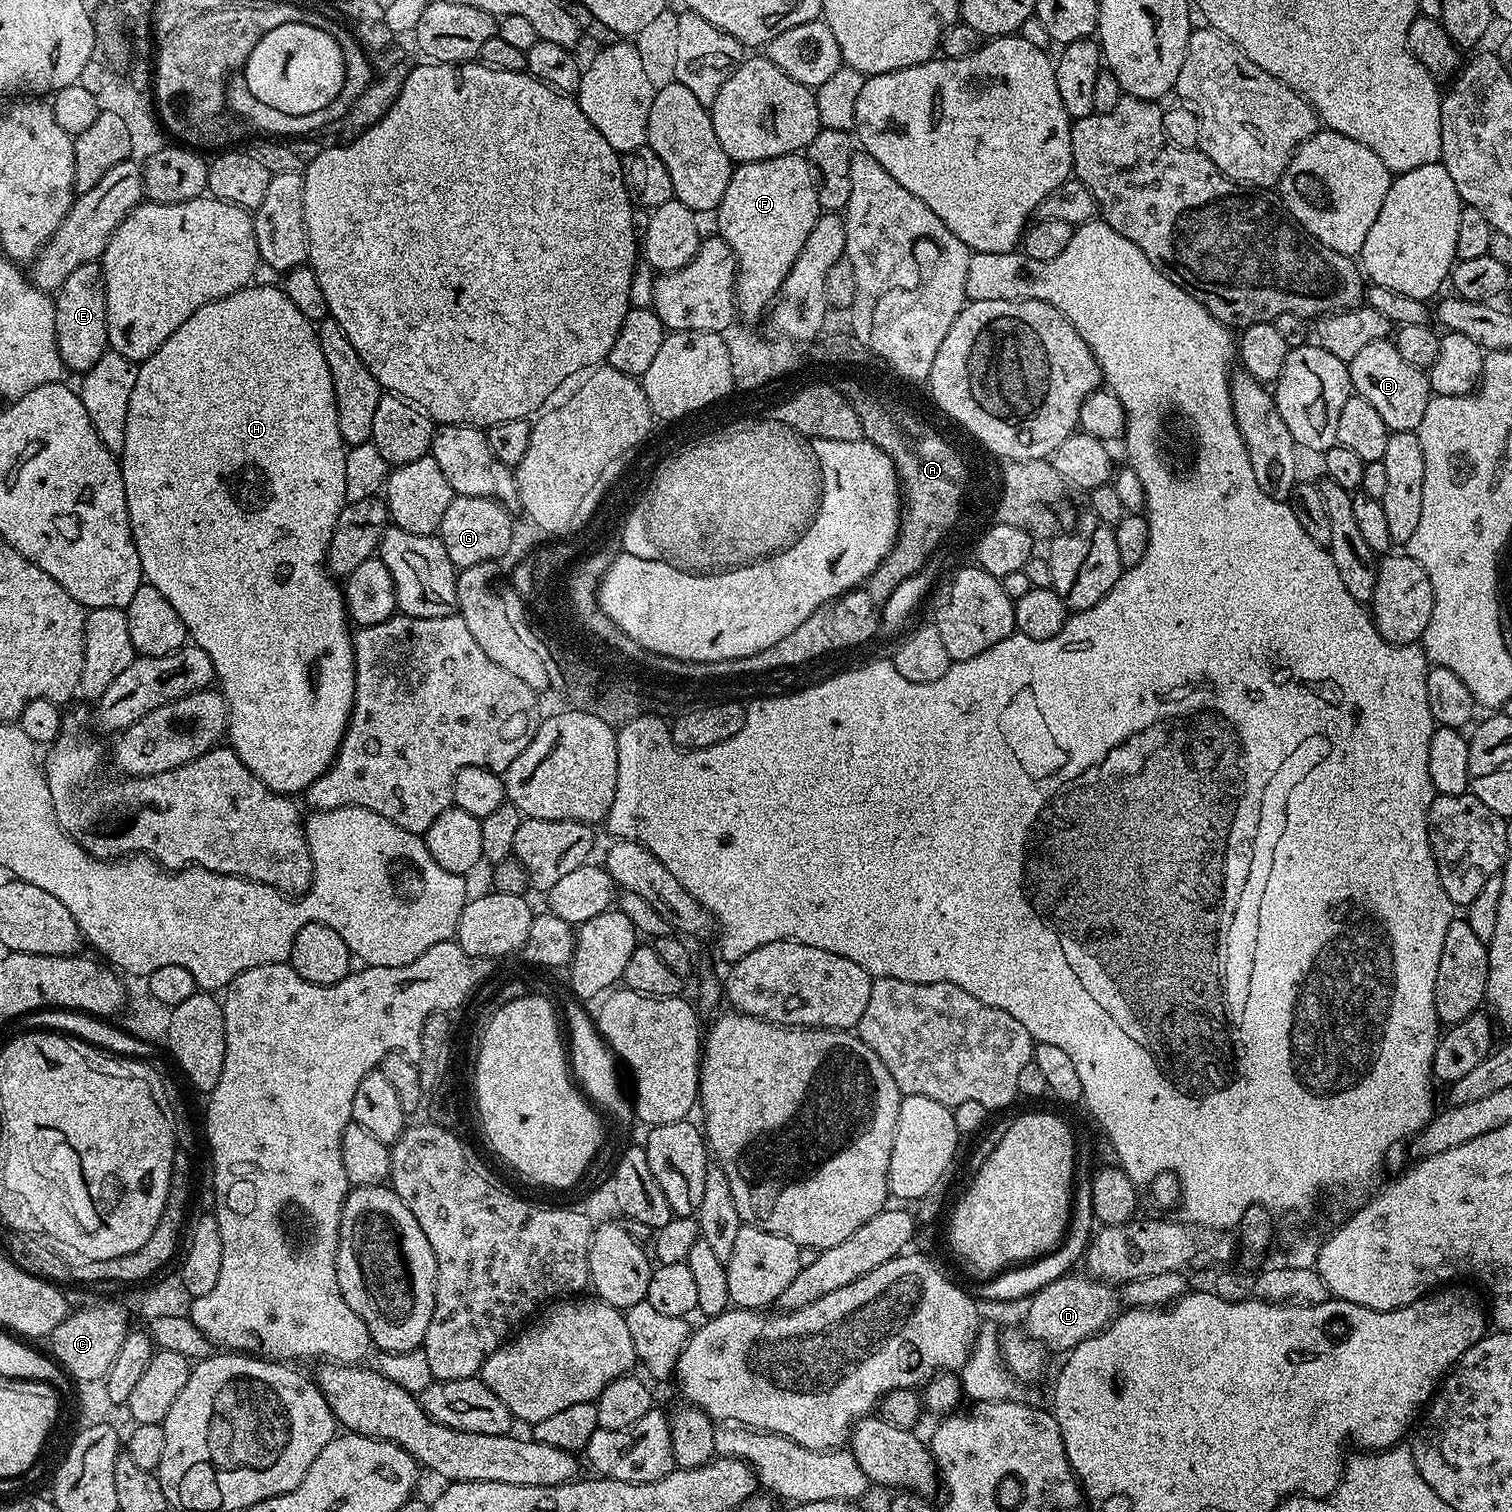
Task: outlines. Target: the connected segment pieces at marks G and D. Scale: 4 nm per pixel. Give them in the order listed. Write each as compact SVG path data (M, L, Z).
M453 495L450 506L446 506L446 514L442 514L438 533L446 546L446 554L450 554L450 562L462 569L487 560L499 561L500 556L506 555L512 544L512 520L508 512L505 505L490 498Z
M1088 1274L1074 1275L1058 1277L1056 1281L1033 1293L1027 1301L1028 1313L1024 1316L1023 1331L1029 1339L1040 1341L1045 1349L1052 1351L1053 1348L1060 1353L1070 1350L1086 1338L1104 1331L1117 1315L1117 1289L1111 1283L1093 1279Z

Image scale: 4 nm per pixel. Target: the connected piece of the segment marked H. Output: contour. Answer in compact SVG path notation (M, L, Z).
M259 282L210 302L202 306L202 310L194 310L194 314L190 314L190 318L186 318L186 322L182 322L182 326L178 326L178 330L174 330L162 346L158 346L156 353L137 367L126 414L126 442L118 453L130 530L144 571L144 580L156 587L166 602L170 602L185 624L191 643L210 654L216 671L215 683L228 706L227 743L263 784L281 794L303 793L335 762L336 751L352 716L356 673L348 608L344 604L341 585L326 567L330 538L334 534L338 514L346 503L347 451L338 430L338 410L330 366L326 366L326 358L322 358L322 346L316 337L316 329L317 325L307 320L294 307L294 302L286 298L283 287L271 288Z

